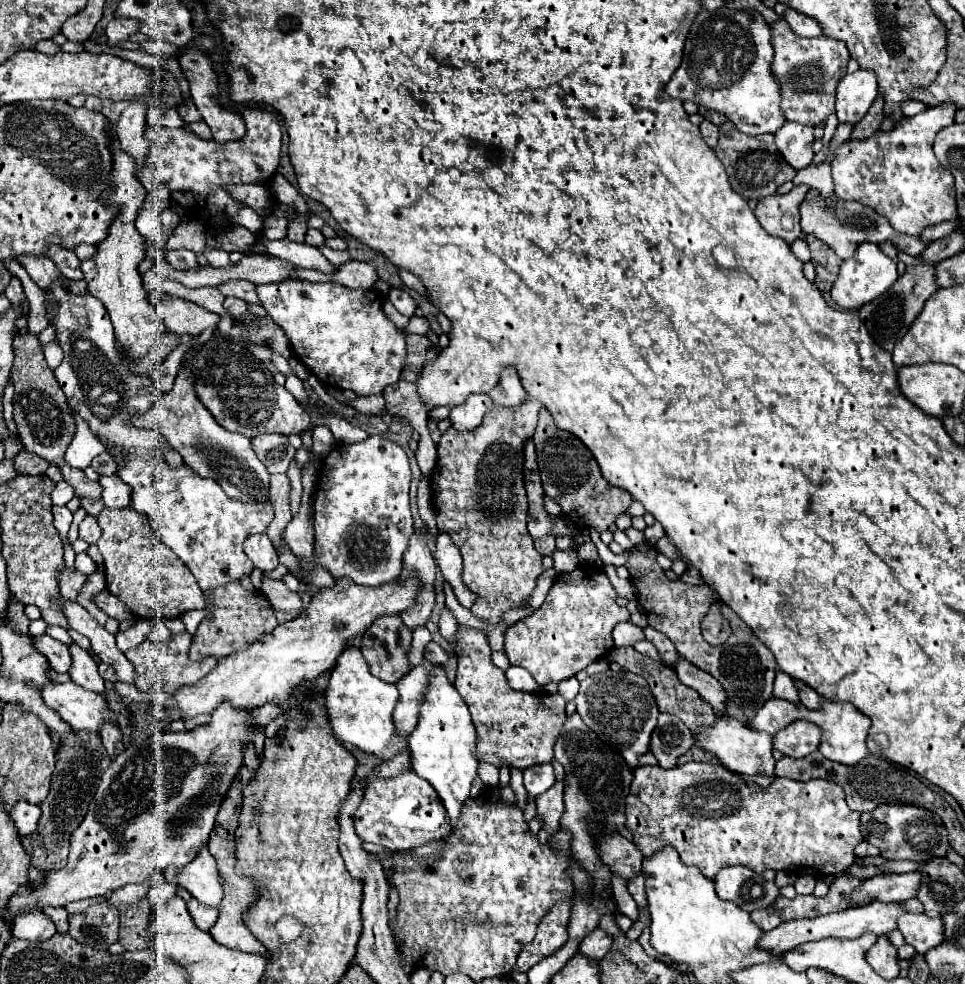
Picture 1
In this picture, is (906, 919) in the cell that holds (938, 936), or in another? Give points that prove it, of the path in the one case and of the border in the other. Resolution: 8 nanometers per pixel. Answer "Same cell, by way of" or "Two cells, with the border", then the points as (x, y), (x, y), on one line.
Same cell, by way of (937, 936), (926, 927)

